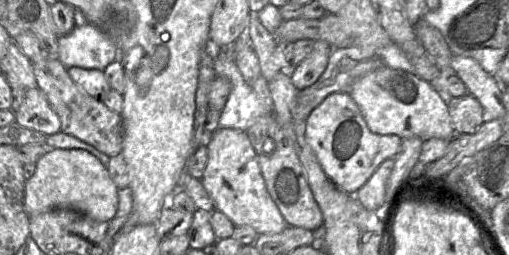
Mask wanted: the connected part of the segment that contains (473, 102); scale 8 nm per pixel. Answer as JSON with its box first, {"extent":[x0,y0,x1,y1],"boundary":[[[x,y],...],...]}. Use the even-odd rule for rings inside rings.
{"extent":[447,93,487,134],"boundary":[[[469,93],[447,97],[447,104],[455,134],[473,133],[487,120],[481,103]]]}

